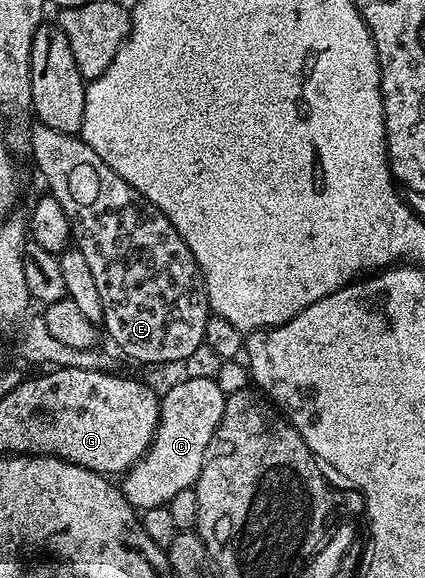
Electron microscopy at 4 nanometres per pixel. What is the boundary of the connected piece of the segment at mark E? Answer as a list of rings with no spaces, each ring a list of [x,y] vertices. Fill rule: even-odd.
[[[34,122],[28,128],[29,144],[30,152],[34,155],[34,164],[42,171],[42,176],[46,179],[47,186],[50,187],[47,188],[49,195],[54,196],[56,202],[60,202],[60,206],[64,206],[64,214],[68,214],[73,243],[80,250],[80,254],[84,254],[88,267],[92,269],[92,278],[96,282],[96,294],[100,294],[100,302],[102,303],[101,323],[106,324],[106,332],[110,335],[111,342],[115,344],[113,347],[119,353],[122,351],[128,359],[139,360],[142,364],[174,364],[177,360],[188,359],[198,347],[201,349],[206,339],[208,318],[212,315],[210,299],[206,293],[206,279],[201,274],[200,266],[197,265],[192,250],[188,250],[184,238],[180,238],[176,226],[172,226],[172,222],[168,222],[168,218],[163,212],[150,207],[134,187],[128,182],[124,182],[124,178],[117,176],[112,170],[112,166],[108,166],[104,162],[104,158],[100,158],[100,154],[96,154],[96,150],[92,150],[92,146],[88,146],[82,141],[81,135],[57,132],[48,126]]]

